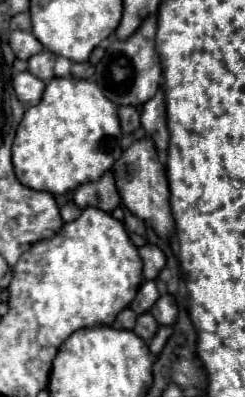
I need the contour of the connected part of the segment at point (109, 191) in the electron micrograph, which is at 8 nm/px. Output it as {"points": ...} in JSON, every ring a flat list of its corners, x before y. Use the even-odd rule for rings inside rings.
{"points":[[105,172,97,182,89,182,89,184,79,186,73,192,73,202,79,208,95,206,95,208,111,214,121,204,121,196,117,192,113,174,111,172]]}

